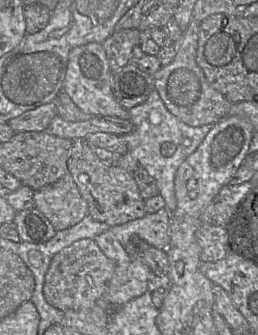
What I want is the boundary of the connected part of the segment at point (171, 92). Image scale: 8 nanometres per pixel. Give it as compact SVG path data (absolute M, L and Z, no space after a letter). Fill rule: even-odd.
M191 20L180 39L174 42L174 60L152 76L155 89L170 113L191 127L207 124L214 125L225 118L232 105L219 91L208 83L202 69L196 61L199 39L199 23Z

